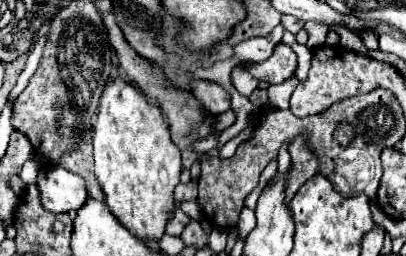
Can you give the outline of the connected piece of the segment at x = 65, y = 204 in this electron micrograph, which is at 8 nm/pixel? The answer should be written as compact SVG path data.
M60 166L40 168L36 186L44 210L54 214L78 210L88 196L84 180Z

